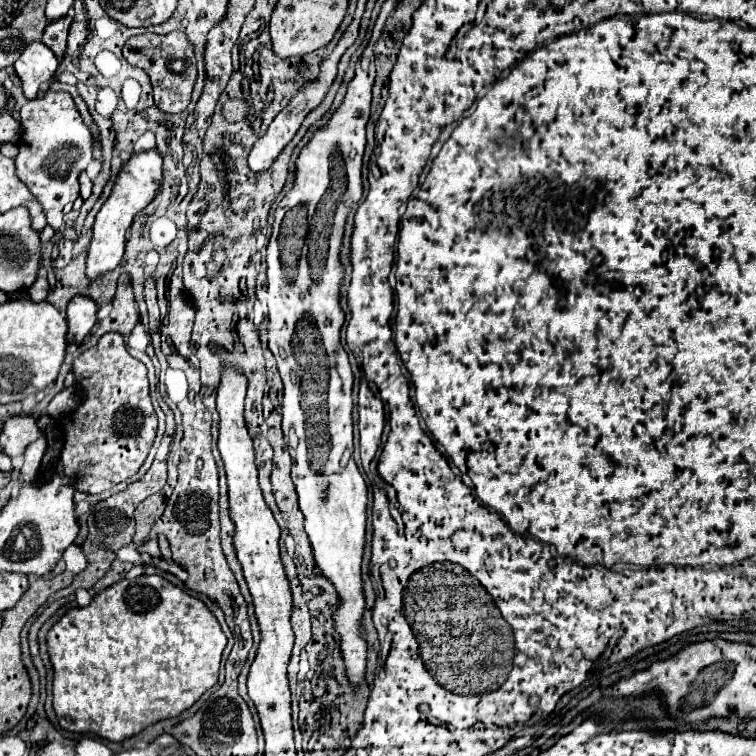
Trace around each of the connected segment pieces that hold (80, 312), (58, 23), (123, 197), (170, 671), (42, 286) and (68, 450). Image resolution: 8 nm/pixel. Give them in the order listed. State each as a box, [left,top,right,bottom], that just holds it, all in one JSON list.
[[67,296,97,344],[41,14,71,58],[87,150,163,280],[47,576,227,742],[29,276,49,302],[63,332,157,494]]

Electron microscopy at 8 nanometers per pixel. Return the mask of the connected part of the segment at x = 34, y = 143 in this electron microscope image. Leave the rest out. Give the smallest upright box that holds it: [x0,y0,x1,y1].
[15,90,91,226]

